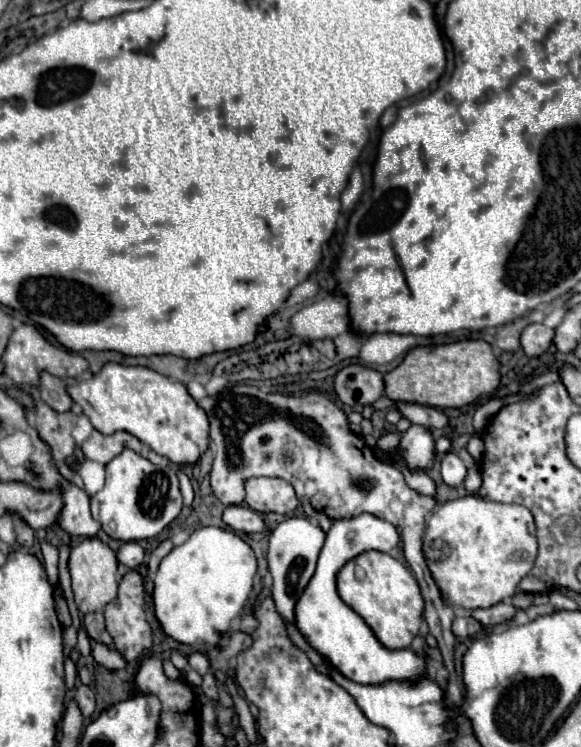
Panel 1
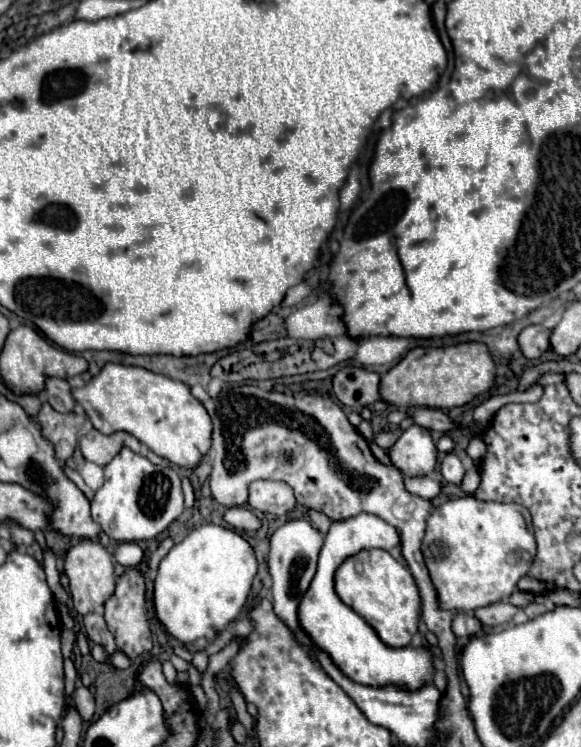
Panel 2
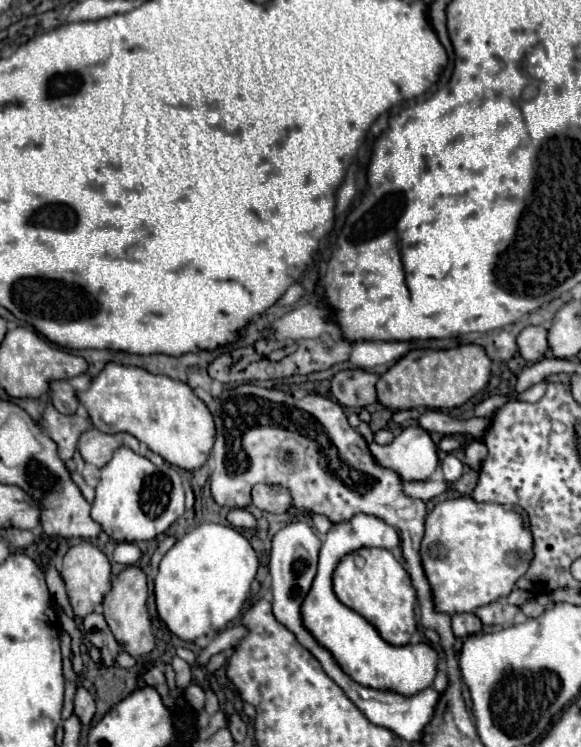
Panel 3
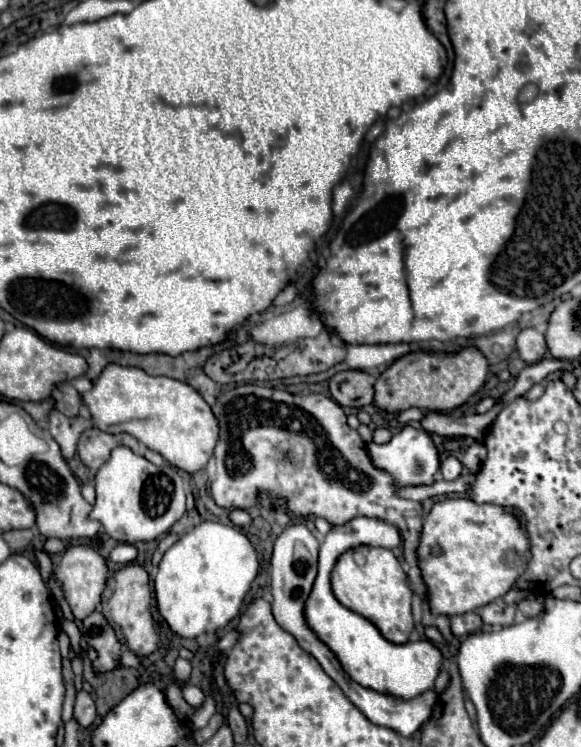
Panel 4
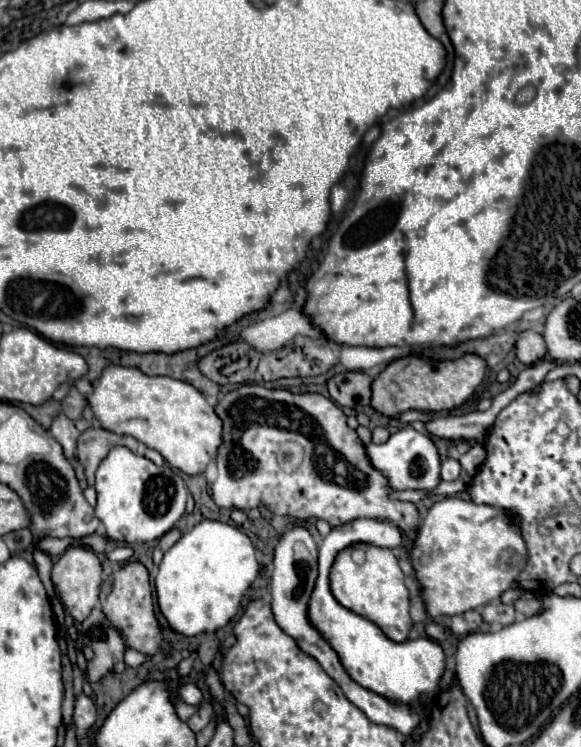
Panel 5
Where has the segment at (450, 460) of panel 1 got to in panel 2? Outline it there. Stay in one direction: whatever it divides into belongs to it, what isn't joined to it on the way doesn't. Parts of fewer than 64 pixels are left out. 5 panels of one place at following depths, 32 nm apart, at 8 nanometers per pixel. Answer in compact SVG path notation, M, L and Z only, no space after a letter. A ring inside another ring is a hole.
M452 452L446 454L446 458L442 460L440 470L442 470L442 476L444 476L444 480L446 480L448 484L460 484L462 476L464 476L464 466L462 466L462 462L458 460L458 456L452 454Z

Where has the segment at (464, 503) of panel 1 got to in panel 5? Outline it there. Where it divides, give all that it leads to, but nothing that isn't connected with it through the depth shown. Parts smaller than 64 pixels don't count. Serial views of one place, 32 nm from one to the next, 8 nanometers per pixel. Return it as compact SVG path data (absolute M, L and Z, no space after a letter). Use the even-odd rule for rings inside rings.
M444 498L436 502L422 520L420 530L412 542L410 558L412 558L412 568L416 572L416 582L420 586L418 598L422 600L428 616L450 618L480 608L492 600L498 600L500 594L508 590L516 580L516 576L522 572L528 554L524 540L520 536L520 528L506 510L494 506L478 506L472 500L462 500L462 498Z

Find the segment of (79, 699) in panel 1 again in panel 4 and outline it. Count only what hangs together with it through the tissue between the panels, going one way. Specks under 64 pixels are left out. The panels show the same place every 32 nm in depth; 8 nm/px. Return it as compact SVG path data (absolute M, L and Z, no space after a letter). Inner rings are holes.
M84 690L76 694L76 706L74 706L74 720L80 724L80 728L88 728L96 718L96 706L90 694Z

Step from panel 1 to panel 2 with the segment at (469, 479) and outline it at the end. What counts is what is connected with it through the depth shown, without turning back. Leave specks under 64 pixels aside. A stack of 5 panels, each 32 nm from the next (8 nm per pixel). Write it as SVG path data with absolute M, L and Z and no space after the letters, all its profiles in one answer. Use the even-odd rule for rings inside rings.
M470 468L470 470L464 474L464 478L462 478L462 482L460 482L458 486L460 486L462 492L472 494L472 492L478 488L478 484L480 484L480 474L478 474L476 468Z

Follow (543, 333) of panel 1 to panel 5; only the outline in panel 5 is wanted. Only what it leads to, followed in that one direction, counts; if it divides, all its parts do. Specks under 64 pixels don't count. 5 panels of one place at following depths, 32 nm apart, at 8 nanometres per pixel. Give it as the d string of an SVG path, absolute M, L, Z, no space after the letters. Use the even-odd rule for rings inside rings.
M524 332L518 342L516 342L516 358L524 366L534 366L540 364L546 356L546 344L542 334L538 332Z

